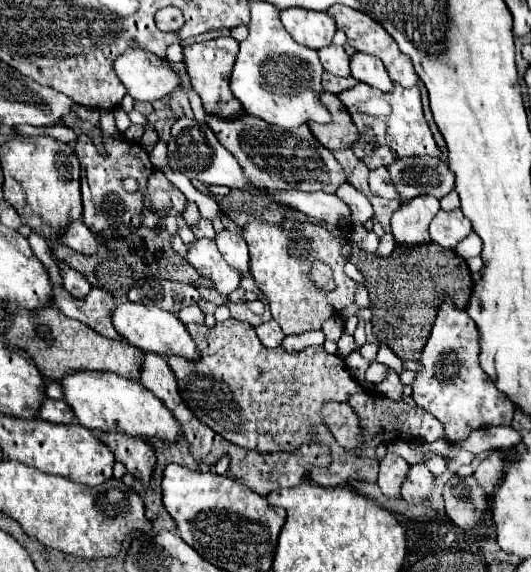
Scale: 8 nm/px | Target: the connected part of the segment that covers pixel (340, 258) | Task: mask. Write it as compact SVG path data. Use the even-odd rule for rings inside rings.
M250 219L242 227L242 237L246 239L250 249L250 273L260 291L268 297L272 317L278 321L286 335L300 335L312 329L320 329L324 319L338 315L340 309L348 307L354 301L356 283L344 273L348 257L342 253L342 247L346 245L346 241L334 237L328 229L314 223L284 221L274 225ZM314 261L330 265L332 277L336 281L334 291L324 291L314 285L310 277Z

